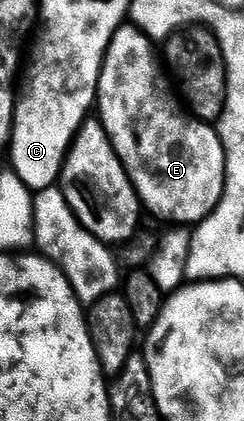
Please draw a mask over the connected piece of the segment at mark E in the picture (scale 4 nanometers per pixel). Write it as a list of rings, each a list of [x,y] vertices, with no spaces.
[[[122,24],[117,28],[100,69],[98,118],[130,176],[143,209],[165,218],[168,224],[199,224],[214,212],[224,195],[224,145],[209,123],[201,122],[182,108],[165,71],[162,66],[160,71],[156,63],[152,46],[153,39],[137,26]]]

